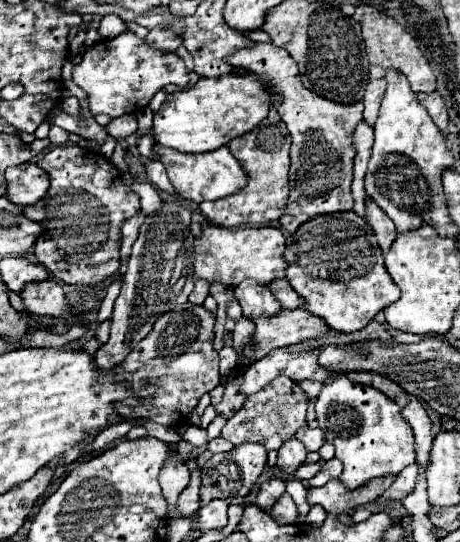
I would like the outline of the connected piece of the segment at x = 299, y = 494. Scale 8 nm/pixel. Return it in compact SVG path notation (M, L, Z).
M292 480L286 483L286 492L293 498L293 502L297 504L297 510L301 514L299 522L305 522L305 516L309 512L309 502L307 502L307 488L303 486L301 481Z

